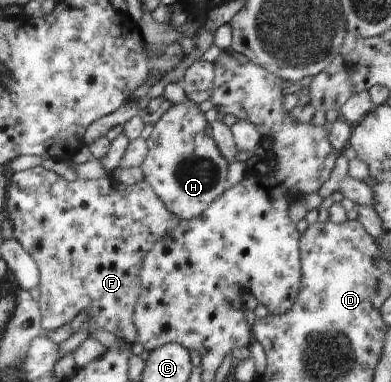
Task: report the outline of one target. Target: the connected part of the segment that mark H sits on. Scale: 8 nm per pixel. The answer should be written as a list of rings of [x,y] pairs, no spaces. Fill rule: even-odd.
[[[189,98],[174,103],[152,125],[147,153],[140,165],[144,180],[149,182],[163,205],[180,220],[201,215],[207,206],[227,189],[228,161],[215,140],[205,134],[208,121],[198,105]]]

